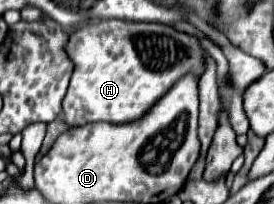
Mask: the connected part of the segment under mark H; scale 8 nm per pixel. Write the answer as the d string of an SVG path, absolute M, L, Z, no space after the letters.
M121 20L109 22L93 22L71 34L67 42L67 54L75 64L67 96L63 100L63 120L69 126L85 124L85 122L111 122L111 124L127 124L139 120L171 86L183 78L185 74L203 76L207 66L207 50L201 46L199 38L187 32L181 32L173 26L165 24L131 24Z

